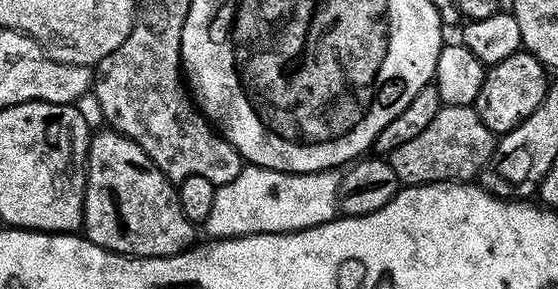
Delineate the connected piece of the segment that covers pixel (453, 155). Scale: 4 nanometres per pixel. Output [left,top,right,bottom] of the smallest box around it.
[389,106,497,187]

